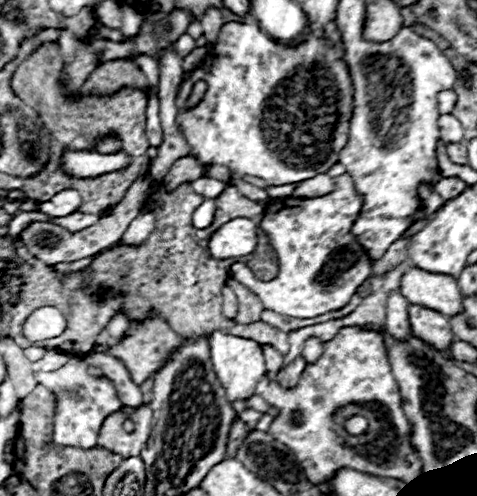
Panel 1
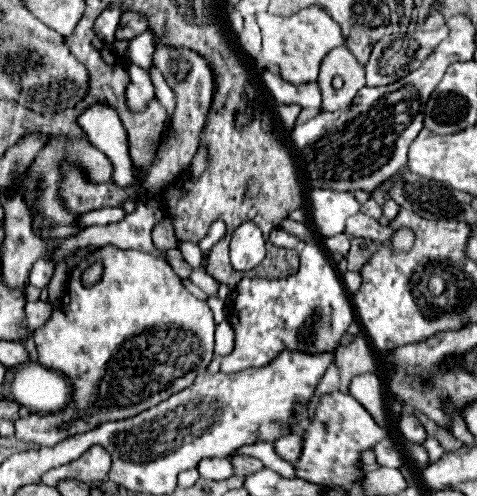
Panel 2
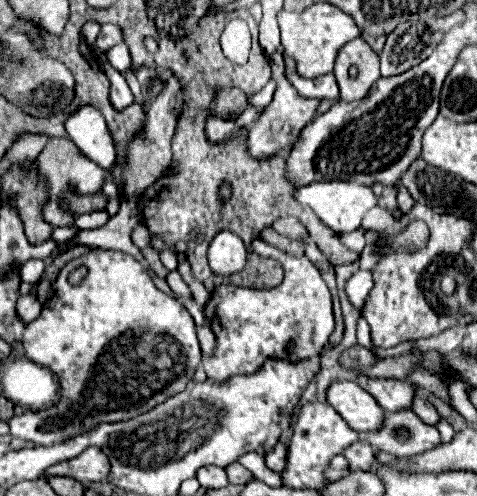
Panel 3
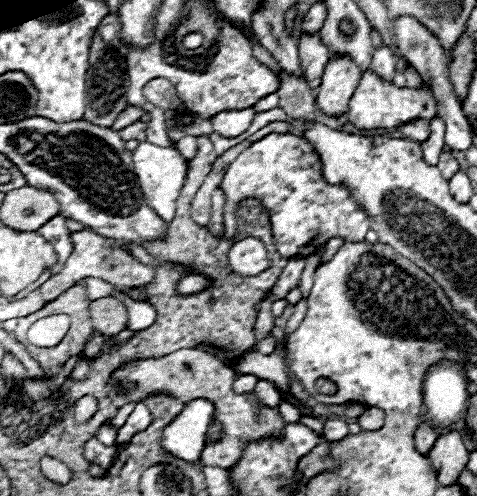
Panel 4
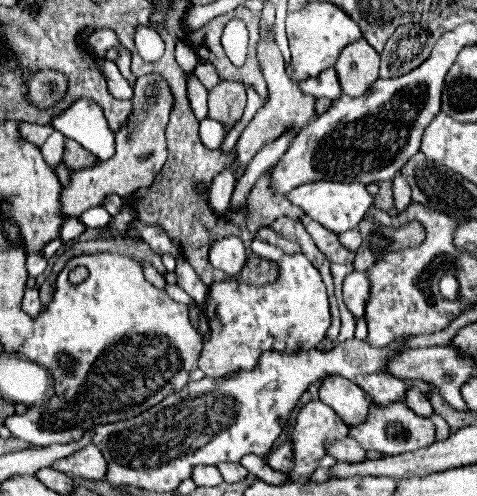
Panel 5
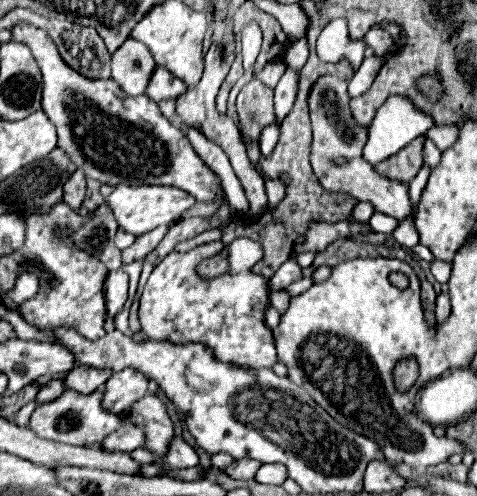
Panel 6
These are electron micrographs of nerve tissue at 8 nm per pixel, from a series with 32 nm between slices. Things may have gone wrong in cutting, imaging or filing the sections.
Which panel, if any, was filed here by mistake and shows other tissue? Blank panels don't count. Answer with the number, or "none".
none

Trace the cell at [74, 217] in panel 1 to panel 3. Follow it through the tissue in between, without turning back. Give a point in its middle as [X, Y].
[130, 77]

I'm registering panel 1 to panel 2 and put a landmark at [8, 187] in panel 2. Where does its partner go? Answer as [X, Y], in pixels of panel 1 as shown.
[93, 53]

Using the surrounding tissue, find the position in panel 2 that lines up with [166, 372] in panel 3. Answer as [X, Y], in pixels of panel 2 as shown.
[176, 368]

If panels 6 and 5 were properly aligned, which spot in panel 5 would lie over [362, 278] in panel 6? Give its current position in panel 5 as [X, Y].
[115, 277]

